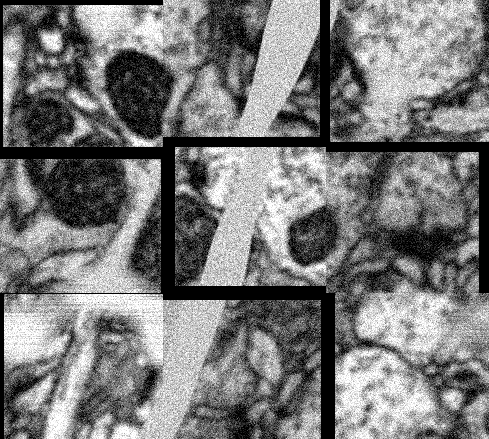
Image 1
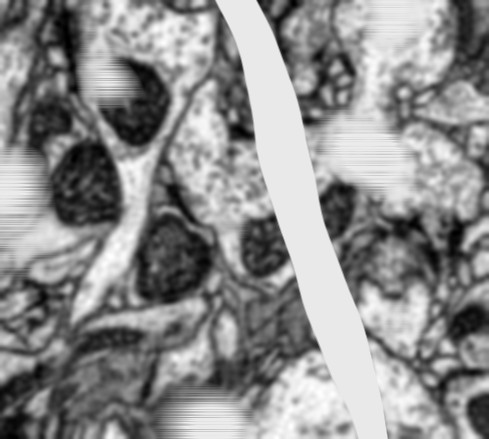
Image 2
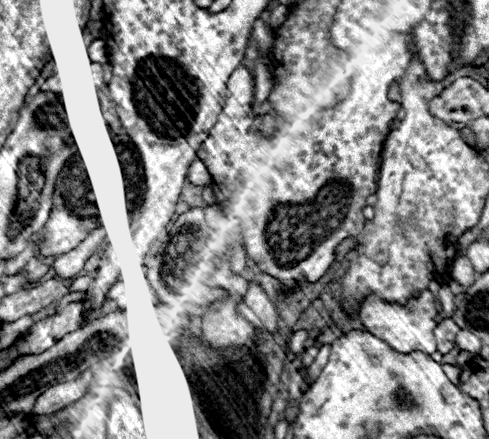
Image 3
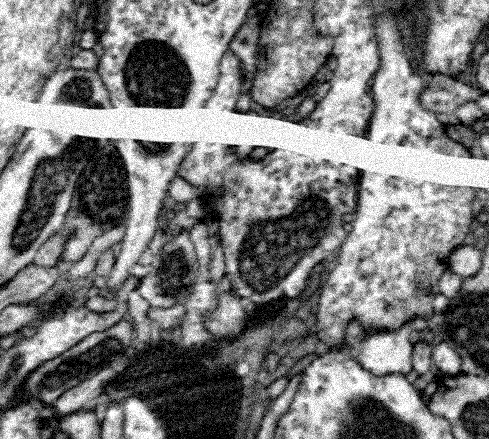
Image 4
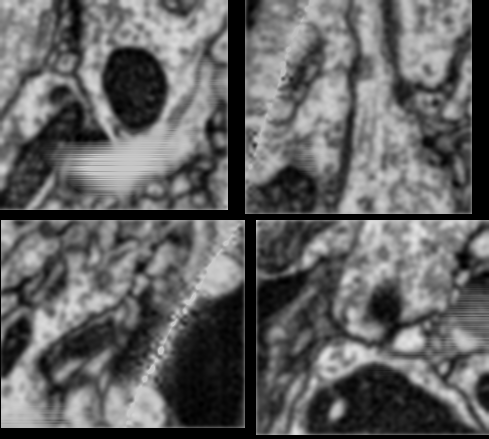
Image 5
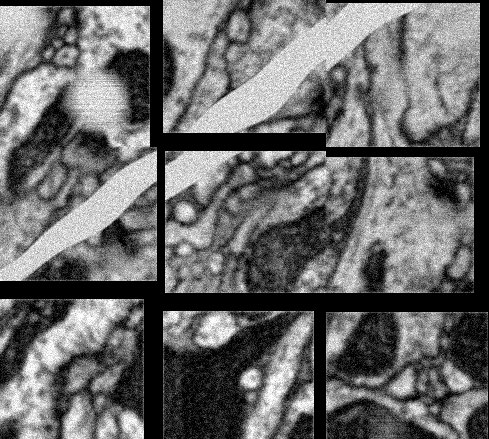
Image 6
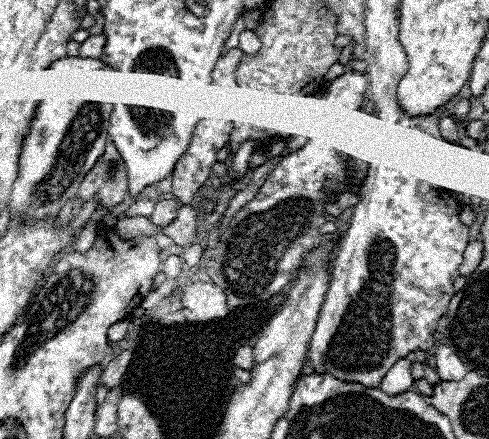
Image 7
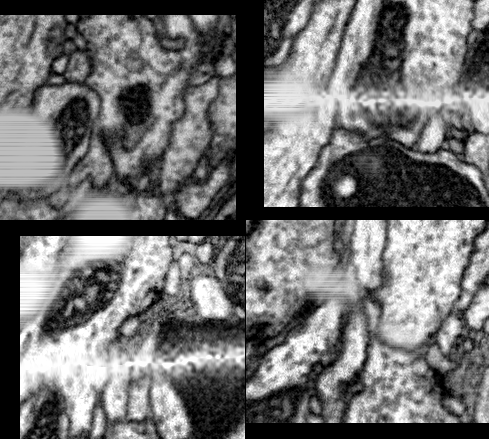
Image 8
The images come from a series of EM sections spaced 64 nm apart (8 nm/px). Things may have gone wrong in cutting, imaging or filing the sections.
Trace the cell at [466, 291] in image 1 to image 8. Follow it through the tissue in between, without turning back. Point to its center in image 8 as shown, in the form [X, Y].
[486, 6]

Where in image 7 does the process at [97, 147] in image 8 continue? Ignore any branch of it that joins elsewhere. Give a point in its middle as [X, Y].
[109, 179]

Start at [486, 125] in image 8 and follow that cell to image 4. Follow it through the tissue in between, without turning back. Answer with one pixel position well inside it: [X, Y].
[449, 364]

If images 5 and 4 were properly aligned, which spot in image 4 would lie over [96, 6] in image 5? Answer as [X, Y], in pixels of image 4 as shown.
[118, 0]

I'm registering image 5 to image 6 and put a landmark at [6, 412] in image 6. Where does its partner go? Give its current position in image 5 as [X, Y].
[11, 383]

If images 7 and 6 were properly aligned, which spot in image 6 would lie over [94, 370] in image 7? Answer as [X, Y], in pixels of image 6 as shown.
[93, 368]

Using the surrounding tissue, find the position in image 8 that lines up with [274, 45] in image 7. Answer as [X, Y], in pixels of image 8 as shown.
[263, 257]

